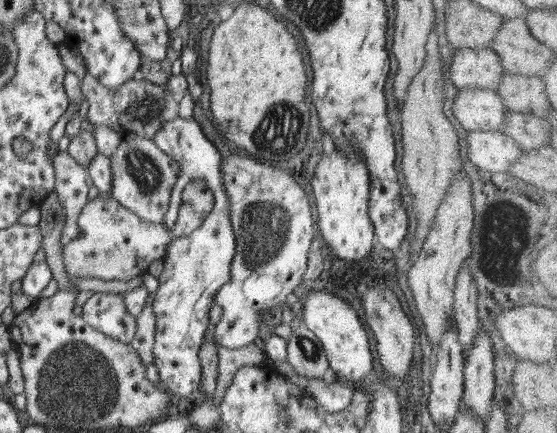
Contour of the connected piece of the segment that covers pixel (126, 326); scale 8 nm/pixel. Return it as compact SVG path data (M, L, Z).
M94 293L83 305L82 319L95 330L126 345L136 335L136 318L129 314L123 294Z

